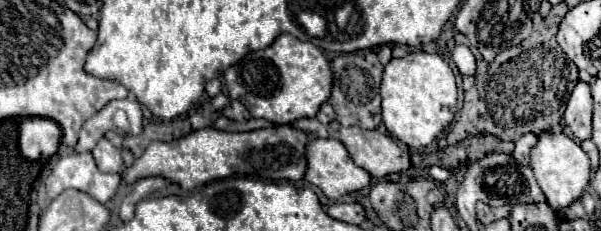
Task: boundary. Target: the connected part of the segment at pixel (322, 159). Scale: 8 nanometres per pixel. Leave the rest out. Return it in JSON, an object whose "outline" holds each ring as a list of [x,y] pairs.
{"outline":[[[311,139],[305,147],[305,157],[307,157],[307,171],[305,171],[305,181],[309,181],[311,185],[317,185],[325,197],[329,201],[337,201],[341,195],[347,195],[347,193],[353,193],[353,191],[359,191],[363,187],[369,185],[371,181],[371,175],[357,167],[353,163],[353,159],[349,157],[345,145],[341,141],[335,141],[335,139]]]}

